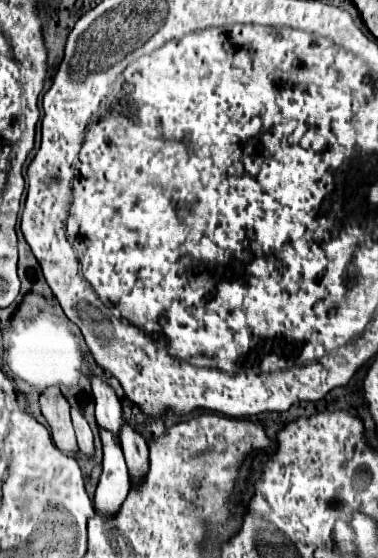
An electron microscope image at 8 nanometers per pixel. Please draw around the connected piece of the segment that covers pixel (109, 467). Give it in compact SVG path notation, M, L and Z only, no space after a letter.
M100 429L100 439L104 449L104 463L96 487L94 505L102 517L112 517L128 495L130 475L122 455L122 447L118 439L114 439L114 433L104 433L104 429Z

